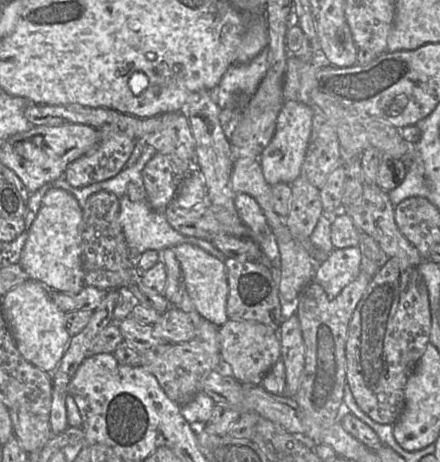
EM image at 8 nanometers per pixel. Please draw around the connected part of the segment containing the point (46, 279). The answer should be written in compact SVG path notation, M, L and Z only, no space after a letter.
M51 189L28 230L19 261L29 279L50 290L70 294L77 294L86 286L82 266L82 224L83 209L76 198L63 189Z

